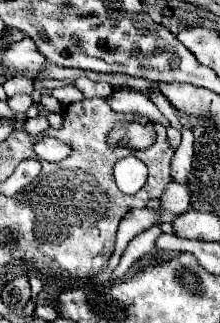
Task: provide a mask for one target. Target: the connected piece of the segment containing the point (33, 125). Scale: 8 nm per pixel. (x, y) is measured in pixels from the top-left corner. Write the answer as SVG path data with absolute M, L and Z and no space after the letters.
M45 116L29 118L29 120L25 122L25 132L27 132L27 134L33 134L33 136L43 134L47 128L49 128L49 122L47 122L47 118L45 118Z

